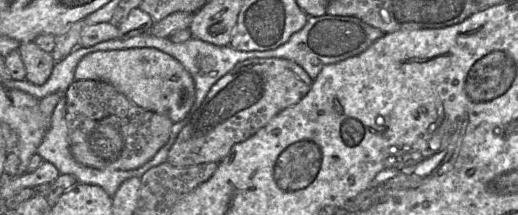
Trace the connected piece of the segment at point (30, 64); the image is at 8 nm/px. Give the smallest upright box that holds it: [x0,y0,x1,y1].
[18,41,56,86]

